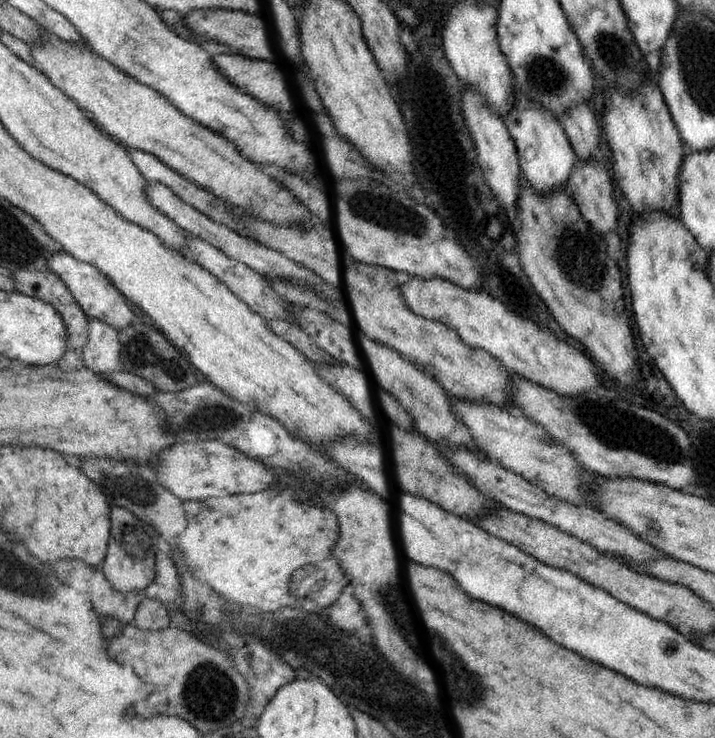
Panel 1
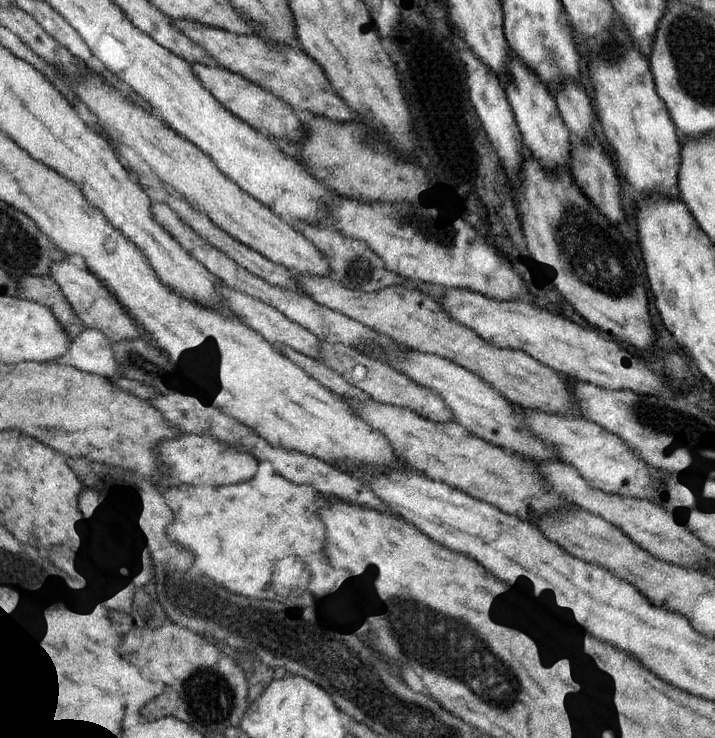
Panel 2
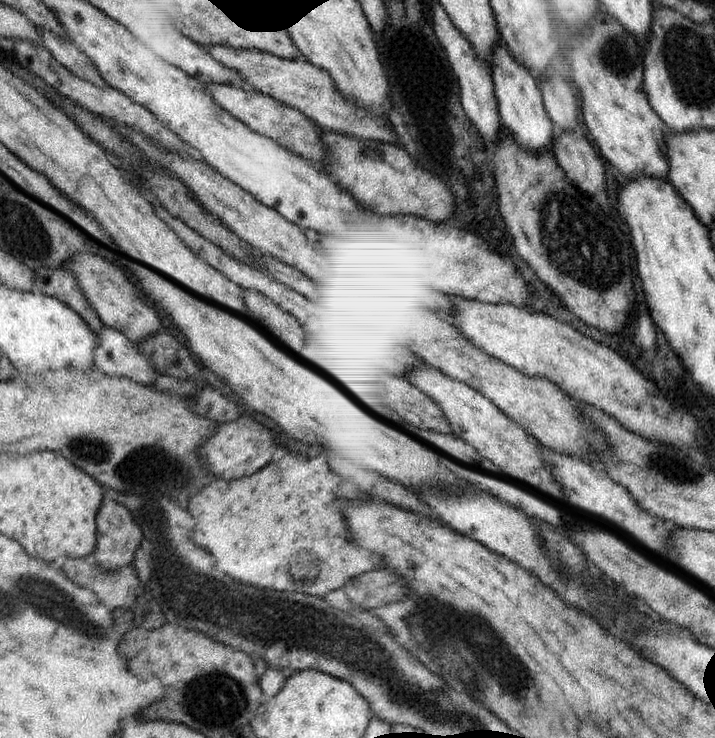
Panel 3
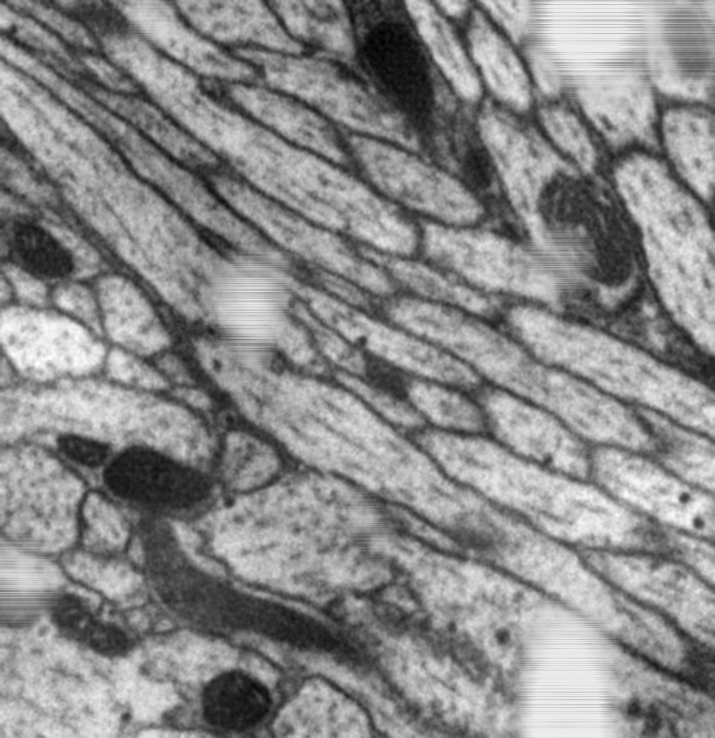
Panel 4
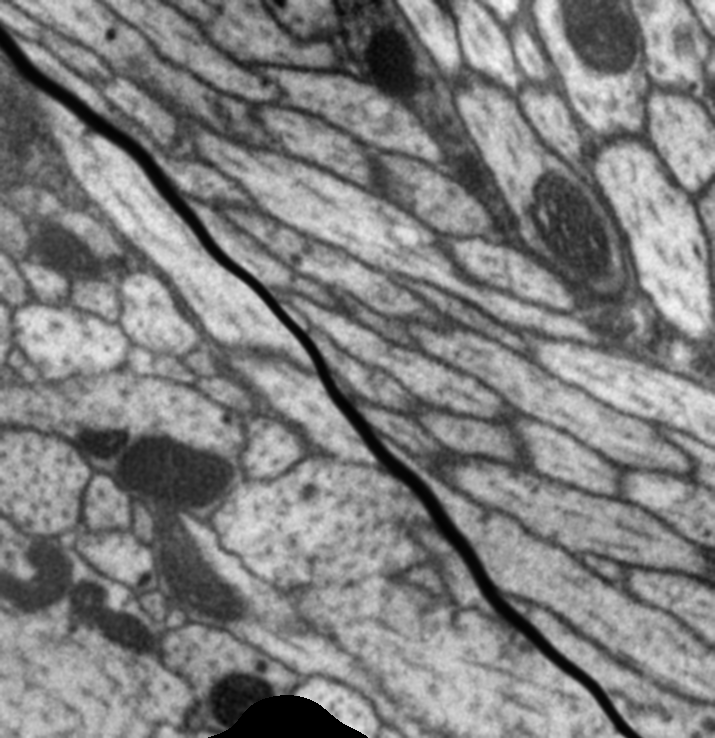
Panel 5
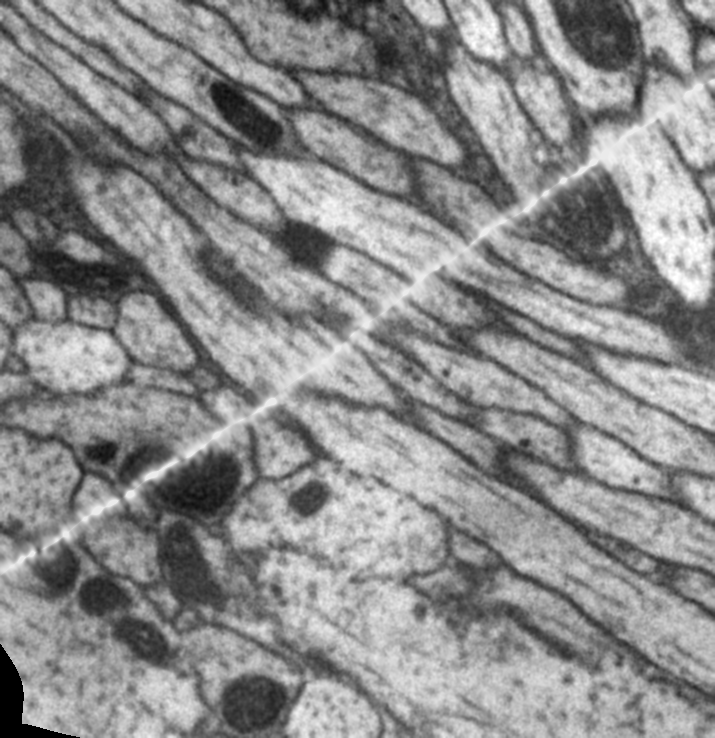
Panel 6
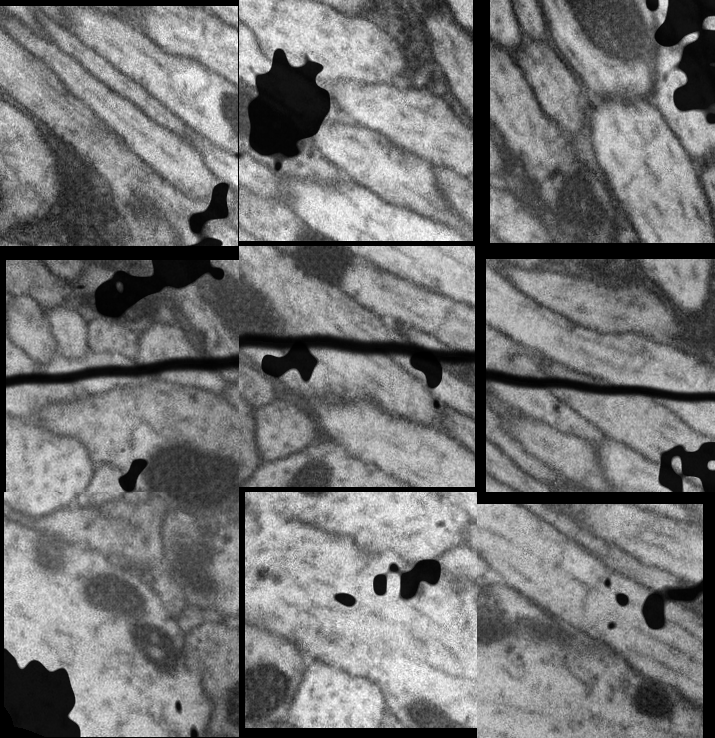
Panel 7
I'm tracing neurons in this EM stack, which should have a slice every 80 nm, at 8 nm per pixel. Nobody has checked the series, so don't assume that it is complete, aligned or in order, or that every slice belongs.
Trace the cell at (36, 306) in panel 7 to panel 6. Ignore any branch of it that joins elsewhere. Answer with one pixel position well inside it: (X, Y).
(0, 290)

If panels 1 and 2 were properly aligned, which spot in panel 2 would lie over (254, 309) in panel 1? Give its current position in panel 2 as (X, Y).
(258, 336)

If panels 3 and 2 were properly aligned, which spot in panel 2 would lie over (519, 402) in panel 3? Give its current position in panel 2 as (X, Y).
(538, 389)

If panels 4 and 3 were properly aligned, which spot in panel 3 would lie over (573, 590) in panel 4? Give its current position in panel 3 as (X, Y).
(581, 582)

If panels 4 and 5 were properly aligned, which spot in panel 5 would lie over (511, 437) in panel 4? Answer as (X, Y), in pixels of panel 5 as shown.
(503, 448)

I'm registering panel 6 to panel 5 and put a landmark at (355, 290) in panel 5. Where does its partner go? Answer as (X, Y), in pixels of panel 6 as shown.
(358, 285)

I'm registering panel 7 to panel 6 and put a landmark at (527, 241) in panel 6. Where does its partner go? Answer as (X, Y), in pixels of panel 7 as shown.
(531, 269)

